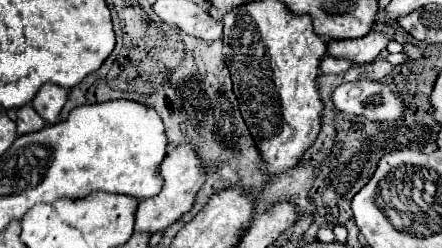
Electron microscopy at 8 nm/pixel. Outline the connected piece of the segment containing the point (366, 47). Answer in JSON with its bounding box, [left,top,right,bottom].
[327,30,388,65]

